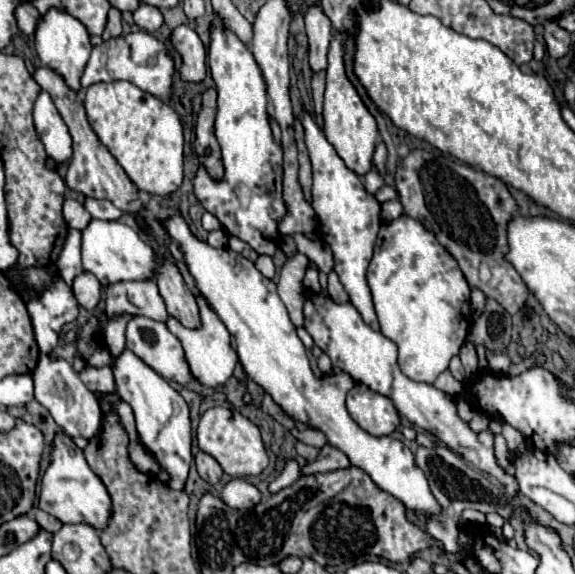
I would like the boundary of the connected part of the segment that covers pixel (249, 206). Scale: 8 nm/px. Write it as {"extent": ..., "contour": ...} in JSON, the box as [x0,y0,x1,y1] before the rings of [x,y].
{"extent":[194,26,286,256],"contour":[[[210,26],[208,66],[218,88],[216,138],[222,146],[226,174],[220,182],[212,182],[204,166],[200,166],[194,178],[194,194],[204,210],[222,222],[228,234],[244,240],[258,254],[274,256],[280,244],[278,220],[286,214],[286,204],[282,198],[282,148],[272,138],[262,72],[248,46],[224,26]]]}

